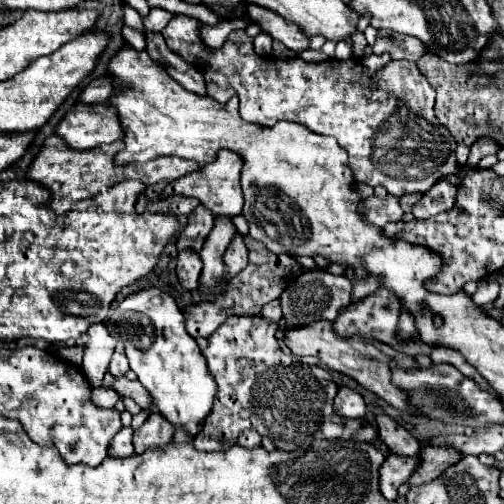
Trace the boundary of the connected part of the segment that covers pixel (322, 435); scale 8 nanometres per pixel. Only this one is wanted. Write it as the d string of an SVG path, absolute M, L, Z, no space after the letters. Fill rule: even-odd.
M230 316L208 338L208 348L202 354L214 376L218 394L202 430L192 440L194 448L202 452L228 450L244 430L270 436L278 450L300 450L314 440L376 442L378 430L368 420L350 420L334 412L332 400L336 396L336 384L330 372L286 354L276 340L276 328L276 324L264 322L260 316Z

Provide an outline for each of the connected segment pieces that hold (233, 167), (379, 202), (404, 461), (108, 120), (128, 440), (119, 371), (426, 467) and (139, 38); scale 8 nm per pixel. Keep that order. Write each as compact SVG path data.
M220 150L216 160L206 164L202 170L196 170L194 174L184 176L184 194L194 196L200 200L202 206L210 208L210 212L218 216L236 216L242 212L242 190L240 190L240 168L242 160L230 152L230 150Z
M388 194L386 198L366 198L366 202L362 202L362 210L366 210L366 220L380 228L388 222L398 222L404 216L400 208L400 198L396 198L394 194Z
M388 454L384 464L380 466L380 490L386 500L394 500L398 496L398 486L414 472L418 458L398 458Z
M78 102L58 122L54 134L60 136L74 150L90 150L100 144L112 144L122 138L122 128L118 126L118 116L108 102Z
M120 428L118 434L112 438L108 454L112 458L126 458L134 454L134 446L132 446L132 428Z
M118 344L116 350L114 350L114 356L112 356L112 362L108 366L108 372L112 376L116 376L116 378L122 378L128 370L130 368L128 368L128 362L126 362L126 356L124 356L124 350L122 350L122 344Z
M426 446L420 452L420 464L416 472L408 478L410 486L422 486L426 482L436 480L448 466L458 462L462 454L458 450L446 450L446 446Z
M124 26L122 29L122 35L125 40L139 52L146 50L145 37L138 31L132 29L129 26Z

